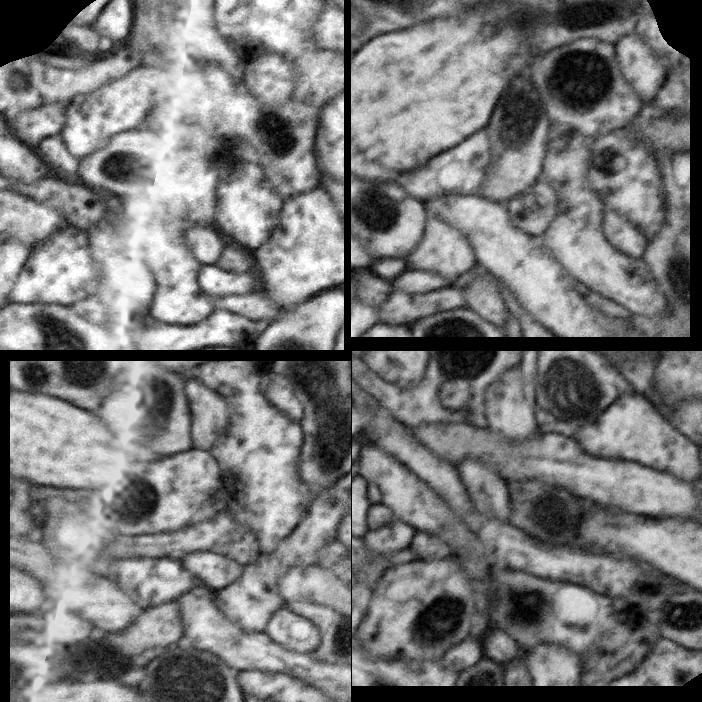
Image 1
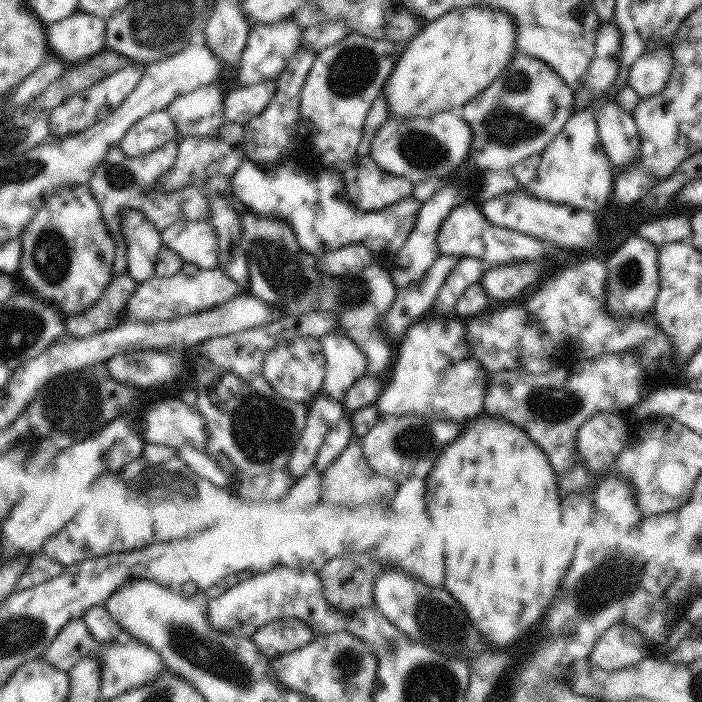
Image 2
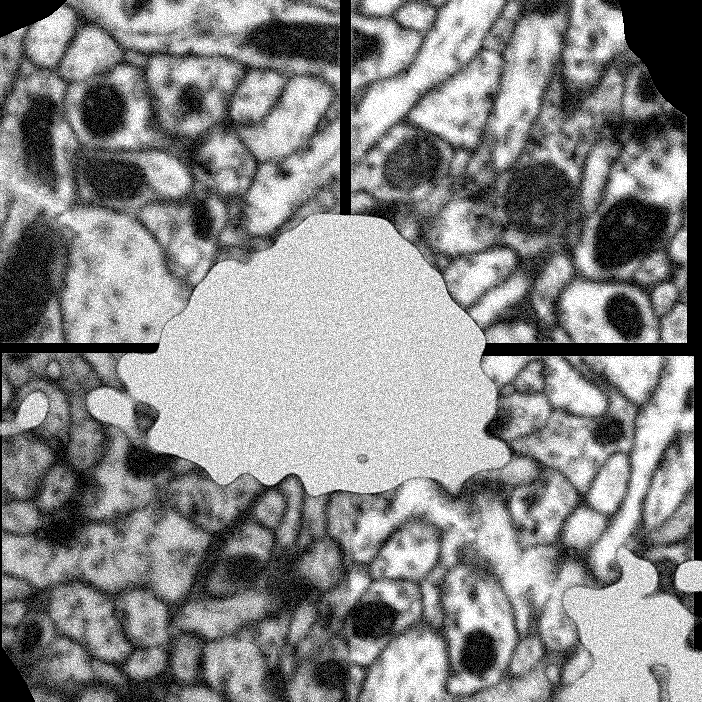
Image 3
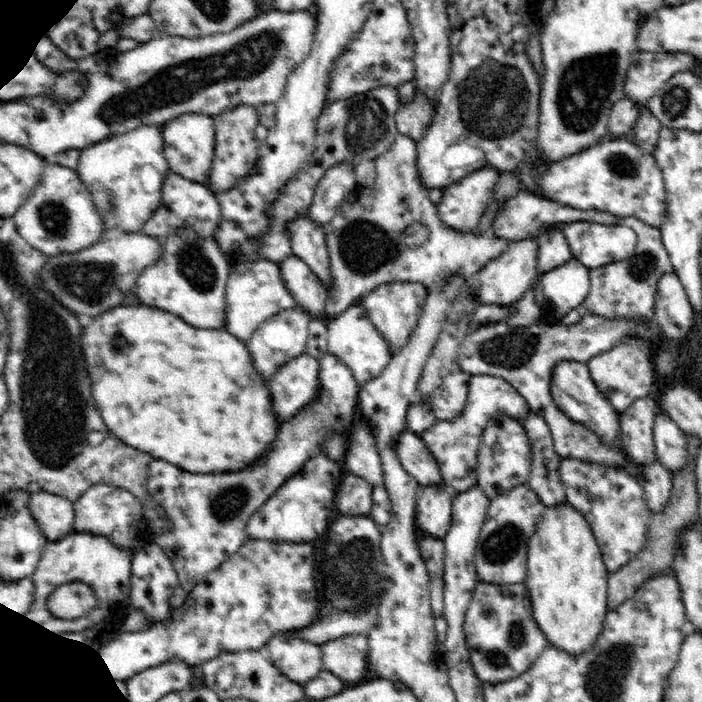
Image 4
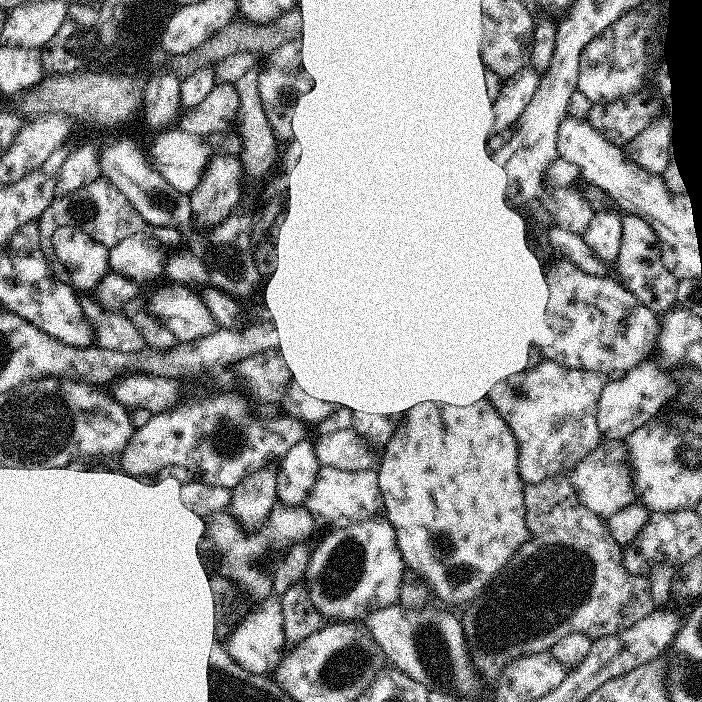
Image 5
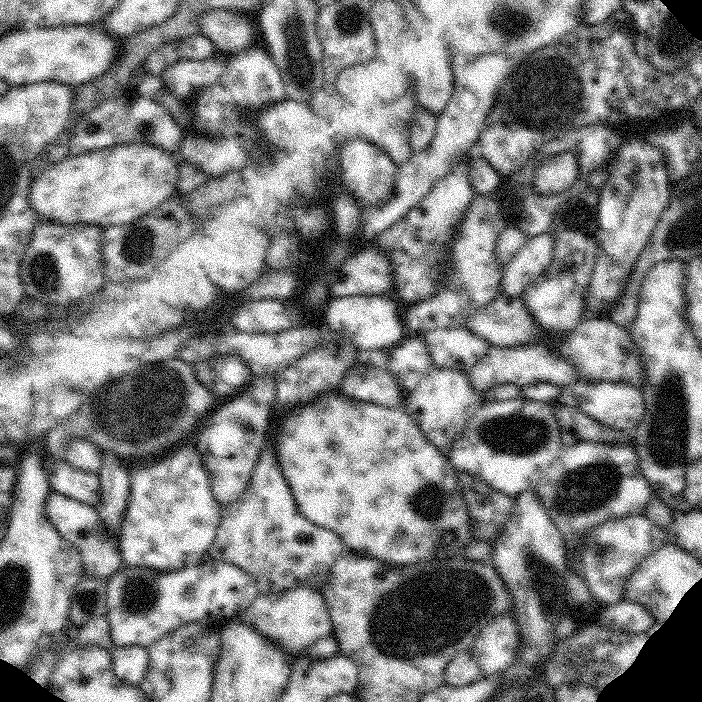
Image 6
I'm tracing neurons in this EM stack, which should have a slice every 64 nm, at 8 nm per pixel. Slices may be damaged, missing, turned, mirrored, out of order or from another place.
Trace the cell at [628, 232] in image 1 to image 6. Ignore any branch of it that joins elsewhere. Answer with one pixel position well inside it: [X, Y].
[621, 407]

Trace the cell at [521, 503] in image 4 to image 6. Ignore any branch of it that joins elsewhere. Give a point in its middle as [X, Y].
[129, 251]

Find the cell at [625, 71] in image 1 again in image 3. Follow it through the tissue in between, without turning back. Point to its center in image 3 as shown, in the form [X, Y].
[91, 50]

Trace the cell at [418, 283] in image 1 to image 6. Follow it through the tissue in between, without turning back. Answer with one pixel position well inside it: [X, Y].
[458, 348]

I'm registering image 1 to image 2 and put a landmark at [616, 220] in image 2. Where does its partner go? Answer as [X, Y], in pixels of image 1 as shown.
[79, 208]

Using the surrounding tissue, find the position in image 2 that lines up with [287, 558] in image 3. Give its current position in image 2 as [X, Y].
[484, 247]

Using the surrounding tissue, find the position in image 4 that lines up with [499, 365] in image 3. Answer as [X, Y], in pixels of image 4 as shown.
[521, 258]

